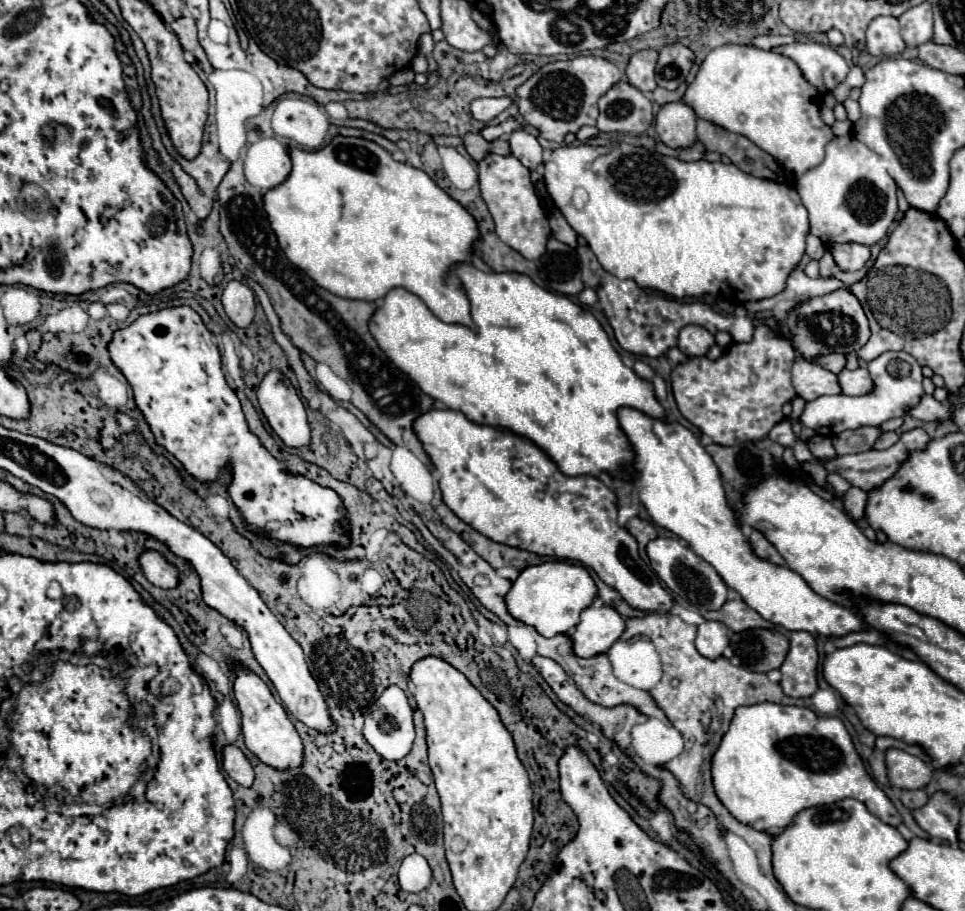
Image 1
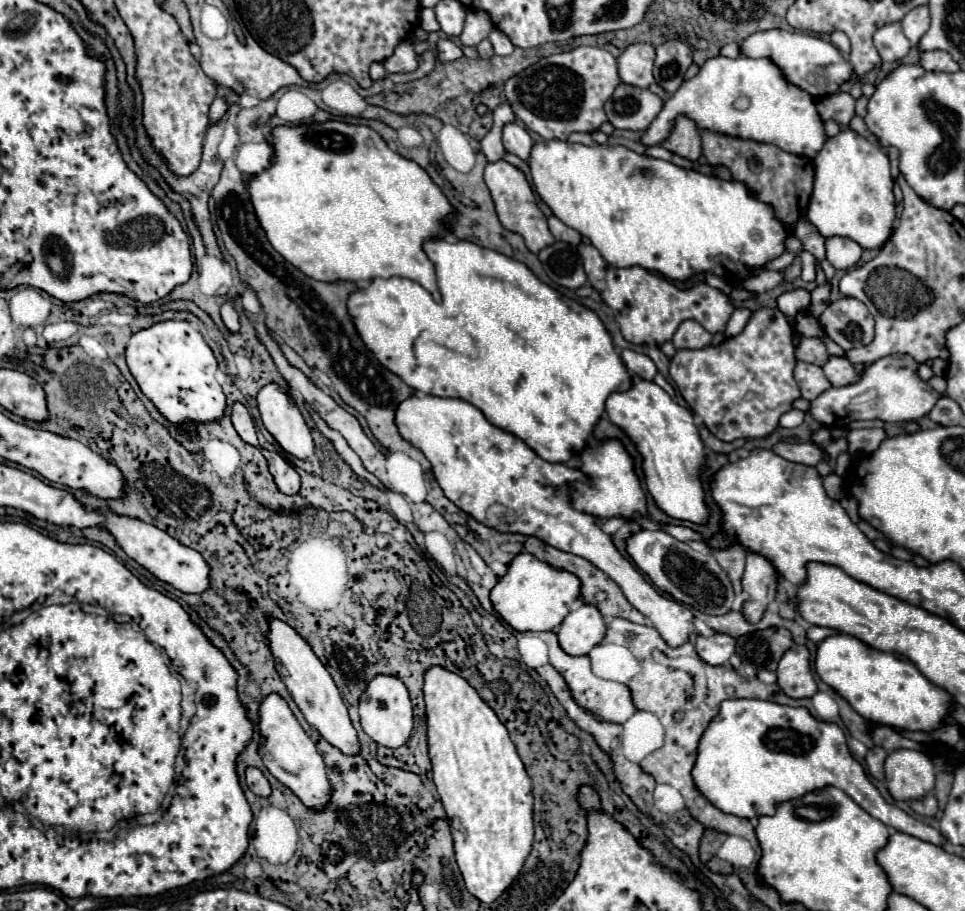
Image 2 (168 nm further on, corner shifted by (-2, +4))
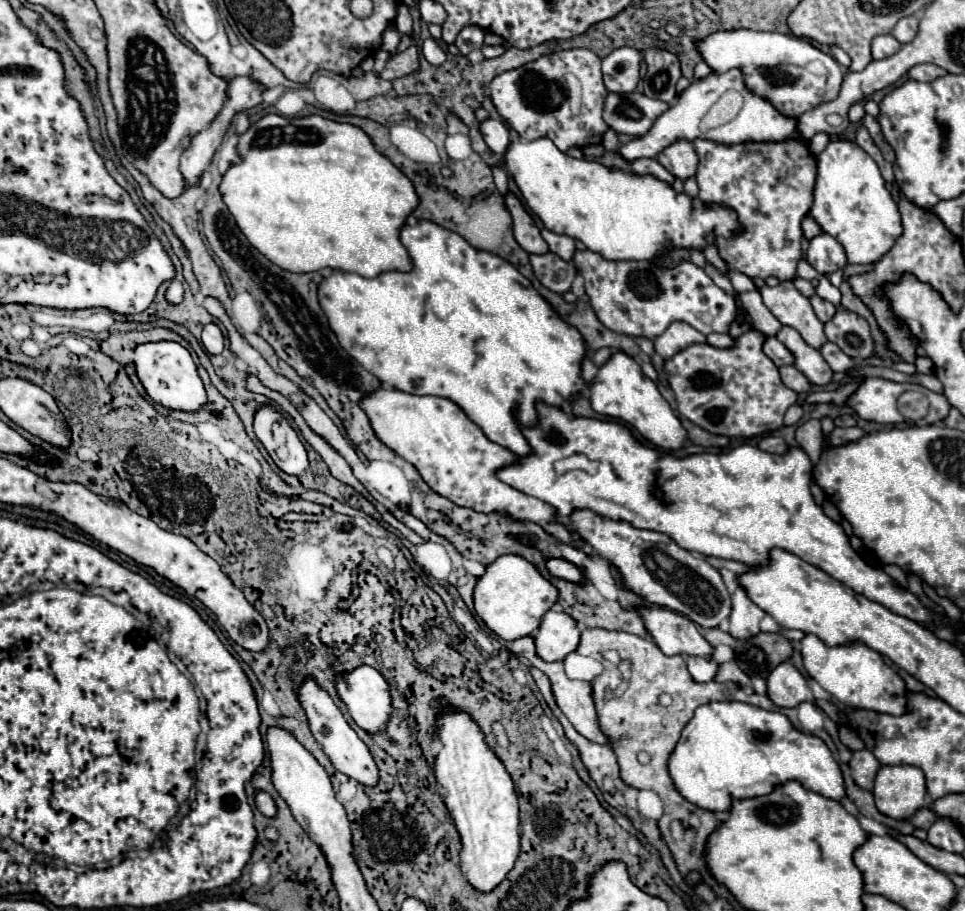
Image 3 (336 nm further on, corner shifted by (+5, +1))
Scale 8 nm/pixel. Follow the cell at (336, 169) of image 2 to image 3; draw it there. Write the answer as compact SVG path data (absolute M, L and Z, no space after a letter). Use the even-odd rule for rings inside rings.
M265 114L239 136L237 154L241 160L223 174L219 190L249 244L273 264L289 272L337 268L365 278L389 270L411 270L409 254L399 242L399 228L417 206L415 188L401 170L375 150L361 128L321 116L285 118Z

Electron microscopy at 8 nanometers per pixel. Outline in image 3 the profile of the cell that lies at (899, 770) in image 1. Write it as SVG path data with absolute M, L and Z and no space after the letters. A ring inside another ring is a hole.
M881 766L875 778L877 810L893 820L907 820L925 806L925 776L917 766Z

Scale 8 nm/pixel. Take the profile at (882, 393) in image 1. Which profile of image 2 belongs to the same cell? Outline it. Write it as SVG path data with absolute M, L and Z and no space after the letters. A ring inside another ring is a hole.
M888 355L868 365L858 383L846 387L830 387L822 395L818 395L810 403L808 413L818 423L840 429L844 429L852 421L864 421L864 419L906 423L924 417L938 399L940 393L936 393L926 381L918 377L918 363L910 355Z

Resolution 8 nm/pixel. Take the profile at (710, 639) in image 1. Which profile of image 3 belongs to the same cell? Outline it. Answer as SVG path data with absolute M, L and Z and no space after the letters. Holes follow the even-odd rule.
M683 656L685 664L689 668L689 674L695 682L711 682L715 672L717 672L717 664L715 660L705 660L699 656Z

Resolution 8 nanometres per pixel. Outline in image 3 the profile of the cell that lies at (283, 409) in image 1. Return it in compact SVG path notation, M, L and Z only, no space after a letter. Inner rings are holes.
M261 406L255 414L255 436L265 446L271 460L291 476L299 476L307 470L309 460L307 452L297 436L297 432L289 426L289 422L271 406Z

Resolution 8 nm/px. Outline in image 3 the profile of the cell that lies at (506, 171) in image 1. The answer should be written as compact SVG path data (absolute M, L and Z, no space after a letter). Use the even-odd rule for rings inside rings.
M513 194L505 196L505 206L513 216L513 232L515 232L515 240L521 244L521 248L525 252L529 252L529 254L545 254L545 252L549 252L549 246L541 238L539 228L535 226L533 218L525 212L521 202Z

